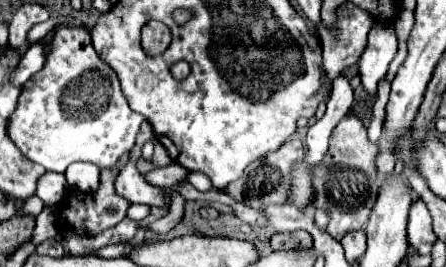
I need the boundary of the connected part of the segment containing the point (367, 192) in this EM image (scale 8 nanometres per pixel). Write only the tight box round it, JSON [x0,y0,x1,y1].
[313,115,379,241]

